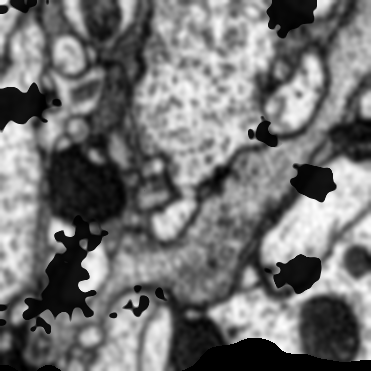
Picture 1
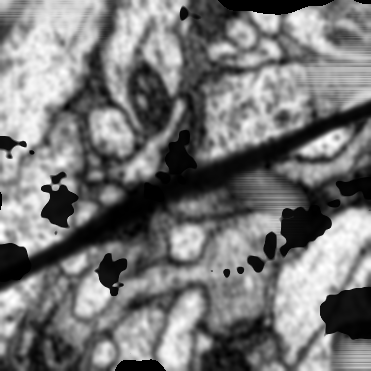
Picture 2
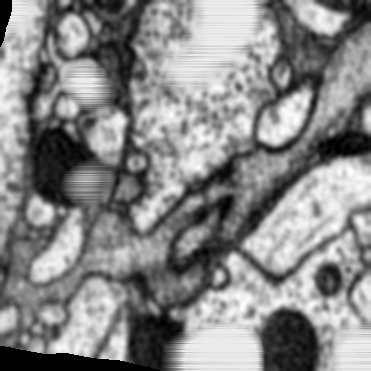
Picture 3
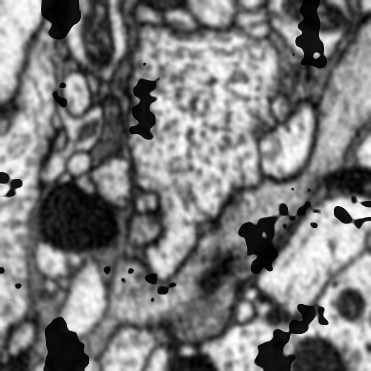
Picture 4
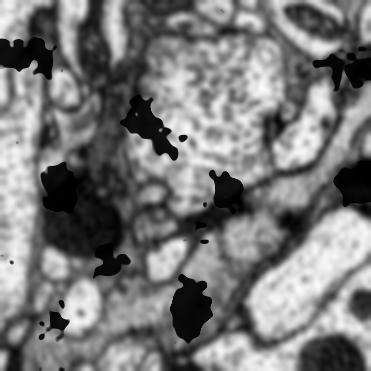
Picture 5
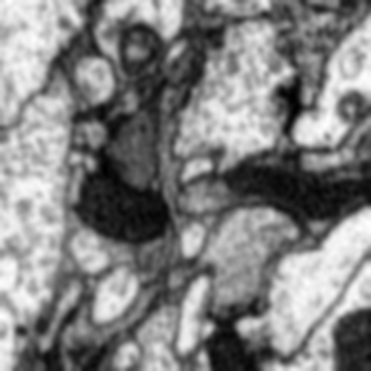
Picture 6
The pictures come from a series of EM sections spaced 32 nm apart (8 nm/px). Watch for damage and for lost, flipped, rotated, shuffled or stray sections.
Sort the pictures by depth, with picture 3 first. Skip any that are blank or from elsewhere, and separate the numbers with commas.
3, 4, 1, 5, 2, 6

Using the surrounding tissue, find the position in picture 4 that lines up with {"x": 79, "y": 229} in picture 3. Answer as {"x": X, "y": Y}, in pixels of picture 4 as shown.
{"x": 97, "y": 277}

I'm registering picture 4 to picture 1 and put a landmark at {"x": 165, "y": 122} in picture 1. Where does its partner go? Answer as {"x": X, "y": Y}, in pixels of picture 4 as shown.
{"x": 159, "y": 153}

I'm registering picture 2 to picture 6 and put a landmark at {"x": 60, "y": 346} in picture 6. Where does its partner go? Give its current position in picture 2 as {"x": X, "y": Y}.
{"x": 46, "y": 336}

